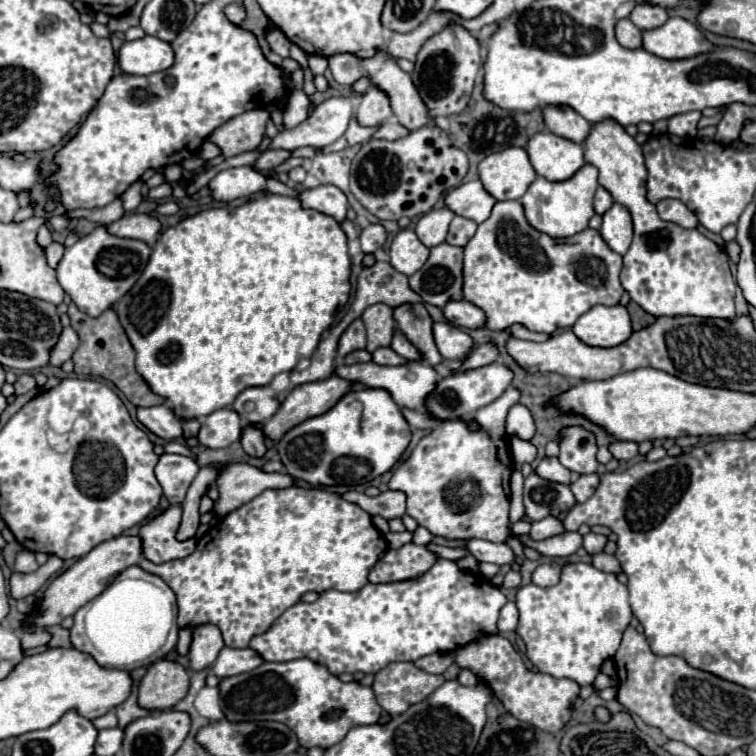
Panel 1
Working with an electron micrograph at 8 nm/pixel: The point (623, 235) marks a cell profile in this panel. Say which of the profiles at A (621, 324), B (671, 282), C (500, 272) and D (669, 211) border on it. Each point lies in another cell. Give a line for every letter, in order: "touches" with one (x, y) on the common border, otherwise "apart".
A: apart
B: touches (632, 225)
C: touches (608, 245)
D: apart

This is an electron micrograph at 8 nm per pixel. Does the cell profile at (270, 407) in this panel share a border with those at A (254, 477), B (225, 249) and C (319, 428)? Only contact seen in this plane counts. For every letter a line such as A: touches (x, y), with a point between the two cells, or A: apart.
A: apart
B: touches (248, 387)
C: apart

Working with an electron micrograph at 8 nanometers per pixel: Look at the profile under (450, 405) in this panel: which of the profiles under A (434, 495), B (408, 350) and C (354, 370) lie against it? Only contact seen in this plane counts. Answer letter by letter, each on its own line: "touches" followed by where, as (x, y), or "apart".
A: touches (476, 409)
B: apart
C: touches (429, 392)

